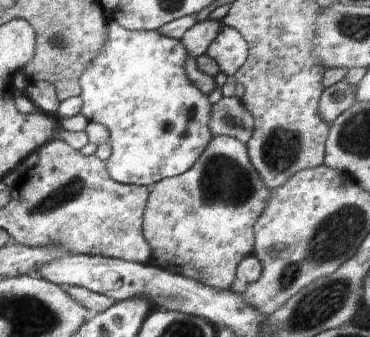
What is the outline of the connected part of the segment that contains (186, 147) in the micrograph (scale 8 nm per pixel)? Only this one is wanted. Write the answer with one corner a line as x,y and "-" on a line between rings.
114,19
108,23
102,52
90,62
80,77
82,108
86,120
104,124
110,132
112,154
107,170
116,182
126,185
152,187
166,177
186,173
202,156
211,140
211,100
187,76
189,54
181,40
162,36
156,30
128,30

